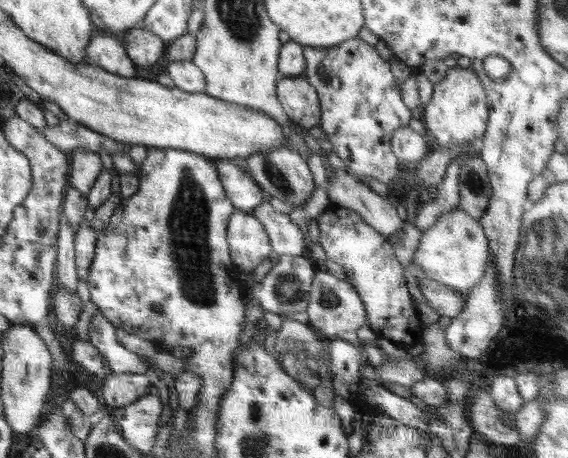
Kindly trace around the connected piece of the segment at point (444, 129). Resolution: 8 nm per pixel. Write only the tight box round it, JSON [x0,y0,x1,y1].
[421,68,489,149]

